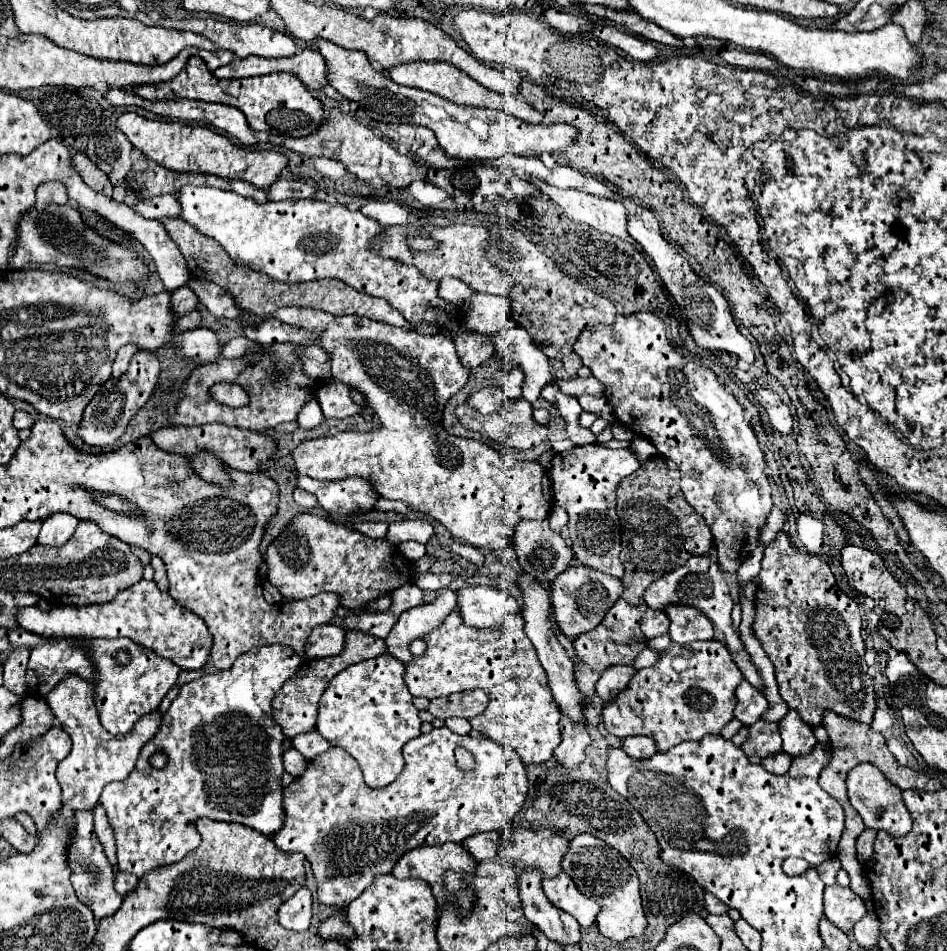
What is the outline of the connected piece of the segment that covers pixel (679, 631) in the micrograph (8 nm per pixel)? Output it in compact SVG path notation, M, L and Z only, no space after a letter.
M668 605L666 613L670 617L668 635L674 643L686 645L692 641L710 641L714 637L710 619L698 609L684 605Z

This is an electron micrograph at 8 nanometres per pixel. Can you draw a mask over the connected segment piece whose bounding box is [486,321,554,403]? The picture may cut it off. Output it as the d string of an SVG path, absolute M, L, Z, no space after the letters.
M508 321L508 325L502 331L490 333L486 335L486 339L492 341L494 351L500 359L516 361L522 367L526 375L522 385L522 397L534 403L540 397L542 387L554 381L554 377L548 369L548 359L532 341L532 337L528 337L528 331L522 325L516 325L516 321Z

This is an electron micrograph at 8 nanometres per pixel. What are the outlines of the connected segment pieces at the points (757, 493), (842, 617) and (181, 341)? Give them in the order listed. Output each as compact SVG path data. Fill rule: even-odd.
M634 313L628 317L618 315L614 325L596 325L582 331L574 343L574 353L580 355L582 363L590 367L594 377L604 385L604 395L618 421L636 435L650 439L664 457L672 459L680 467L682 493L708 523L718 551L718 565L726 573L736 573L760 545L760 533L772 509L770 483L764 473L764 453L752 427L744 421L742 407L734 395L724 389L712 369L680 357L672 349L664 327L664 321L654 313Z
M780 531L778 537L764 549L760 583L756 591L754 633L776 669L776 681L782 699L790 705L790 709L796 709L808 725L820 725L822 711L828 705L832 711L844 717L856 719L866 725L872 723L876 701L872 679L868 675L868 665L864 661L864 641L860 637L860 623L862 619L858 603L838 589L828 563L818 555L800 553L790 543L786 533Z
M204 327L186 331L184 335L174 337L174 347L182 349L186 357L196 359L202 365L216 361L220 357L220 347L218 347L216 335Z

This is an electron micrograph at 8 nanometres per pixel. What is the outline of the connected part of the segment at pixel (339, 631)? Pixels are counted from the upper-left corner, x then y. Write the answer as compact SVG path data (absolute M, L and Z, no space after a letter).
M332 623L328 625L318 625L312 629L306 647L304 647L304 657L306 659L320 659L328 655L338 655L344 645L344 629L336 627Z

